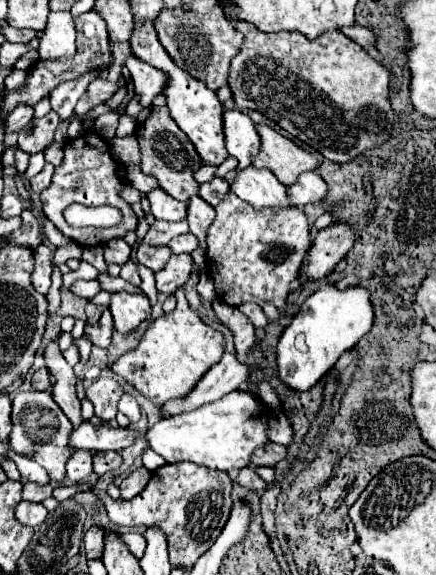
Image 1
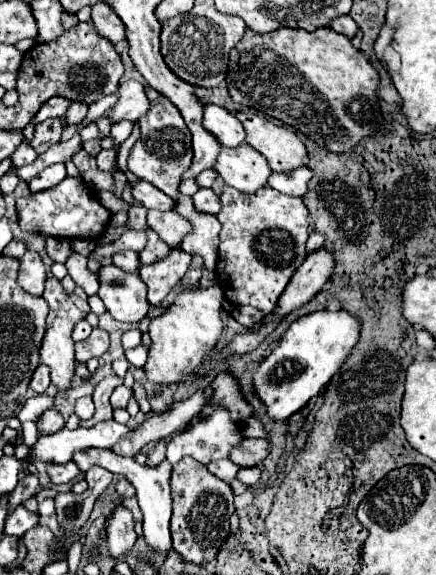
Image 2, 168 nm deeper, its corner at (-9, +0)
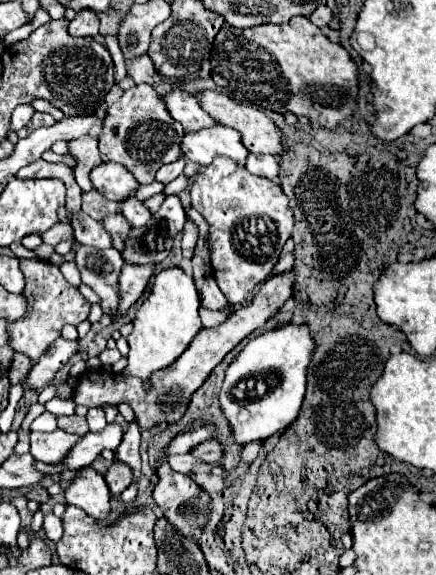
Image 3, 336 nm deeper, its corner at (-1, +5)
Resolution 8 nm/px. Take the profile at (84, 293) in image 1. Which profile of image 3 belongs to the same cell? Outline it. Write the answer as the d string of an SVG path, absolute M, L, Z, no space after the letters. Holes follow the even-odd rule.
M21 258L19 268L25 276L23 296L27 300L27 312L23 318L15 320L11 328L7 328L7 334L11 340L11 348L15 348L15 352L21 352L31 360L37 360L39 356L45 354L51 342L59 338L59 332L65 324L79 324L87 320L91 302L87 302L83 294L63 278L59 266L55 266L53 262Z

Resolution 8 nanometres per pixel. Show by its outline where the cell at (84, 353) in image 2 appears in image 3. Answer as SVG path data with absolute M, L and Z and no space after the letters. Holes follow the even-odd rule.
M55 340L55 344L51 344L51 348L47 348L47 352L33 362L31 374L27 374L27 380L23 382L23 388L29 390L43 390L53 376L57 374L57 370L79 350L79 342L77 340Z

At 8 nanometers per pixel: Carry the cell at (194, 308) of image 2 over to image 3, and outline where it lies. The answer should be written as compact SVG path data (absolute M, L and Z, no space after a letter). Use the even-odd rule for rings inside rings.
M179 266L163 268L155 274L151 292L145 302L137 308L133 318L133 332L127 336L129 342L129 364L123 370L125 376L137 376L147 384L147 378L173 364L189 346L189 342L201 330L199 320L199 294L191 276L187 276Z

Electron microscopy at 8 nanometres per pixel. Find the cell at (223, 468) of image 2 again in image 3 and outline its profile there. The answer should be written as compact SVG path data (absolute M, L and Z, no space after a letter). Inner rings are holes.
M173 454L173 456L167 456L167 464L171 466L171 470L177 470L181 474L189 474L191 468L199 464L199 460L191 454Z

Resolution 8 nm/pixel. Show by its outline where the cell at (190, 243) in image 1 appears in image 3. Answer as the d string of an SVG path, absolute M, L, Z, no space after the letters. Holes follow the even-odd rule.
M135 196L123 200L119 204L119 208L121 208L121 214L125 216L125 220L129 220L131 226L143 226L143 224L147 224L151 220L151 212Z

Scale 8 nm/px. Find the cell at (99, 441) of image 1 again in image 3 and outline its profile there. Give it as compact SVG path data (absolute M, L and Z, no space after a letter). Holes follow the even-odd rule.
M89 408L87 412L87 422L91 432L99 432L105 428L105 412L101 408Z

